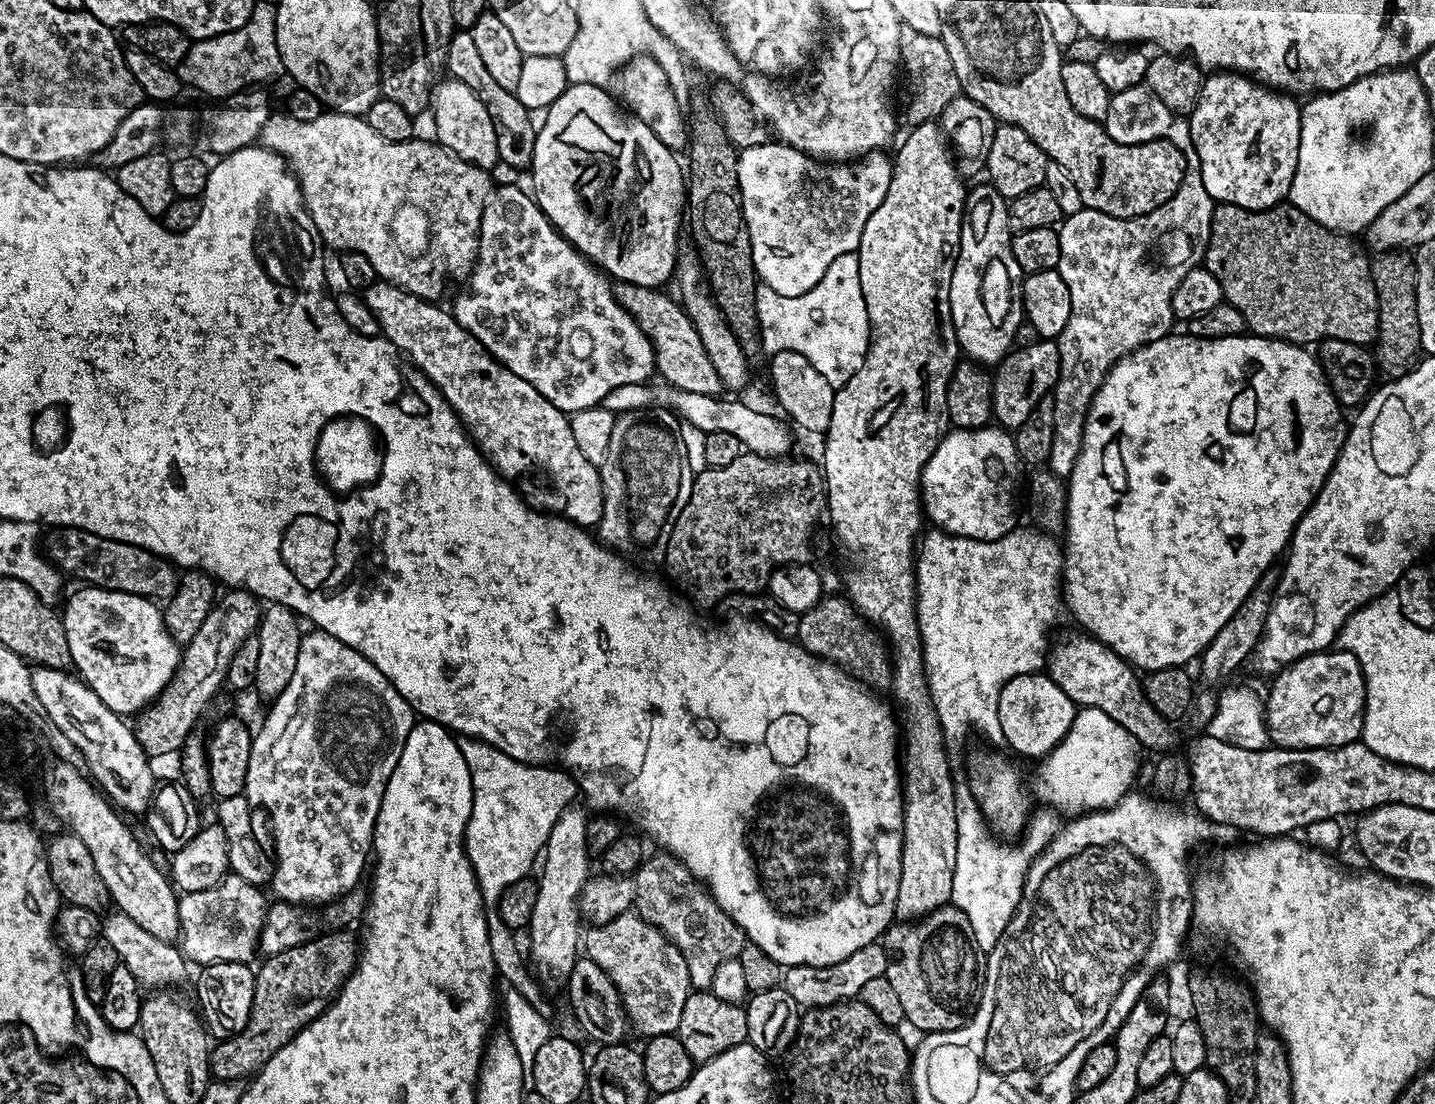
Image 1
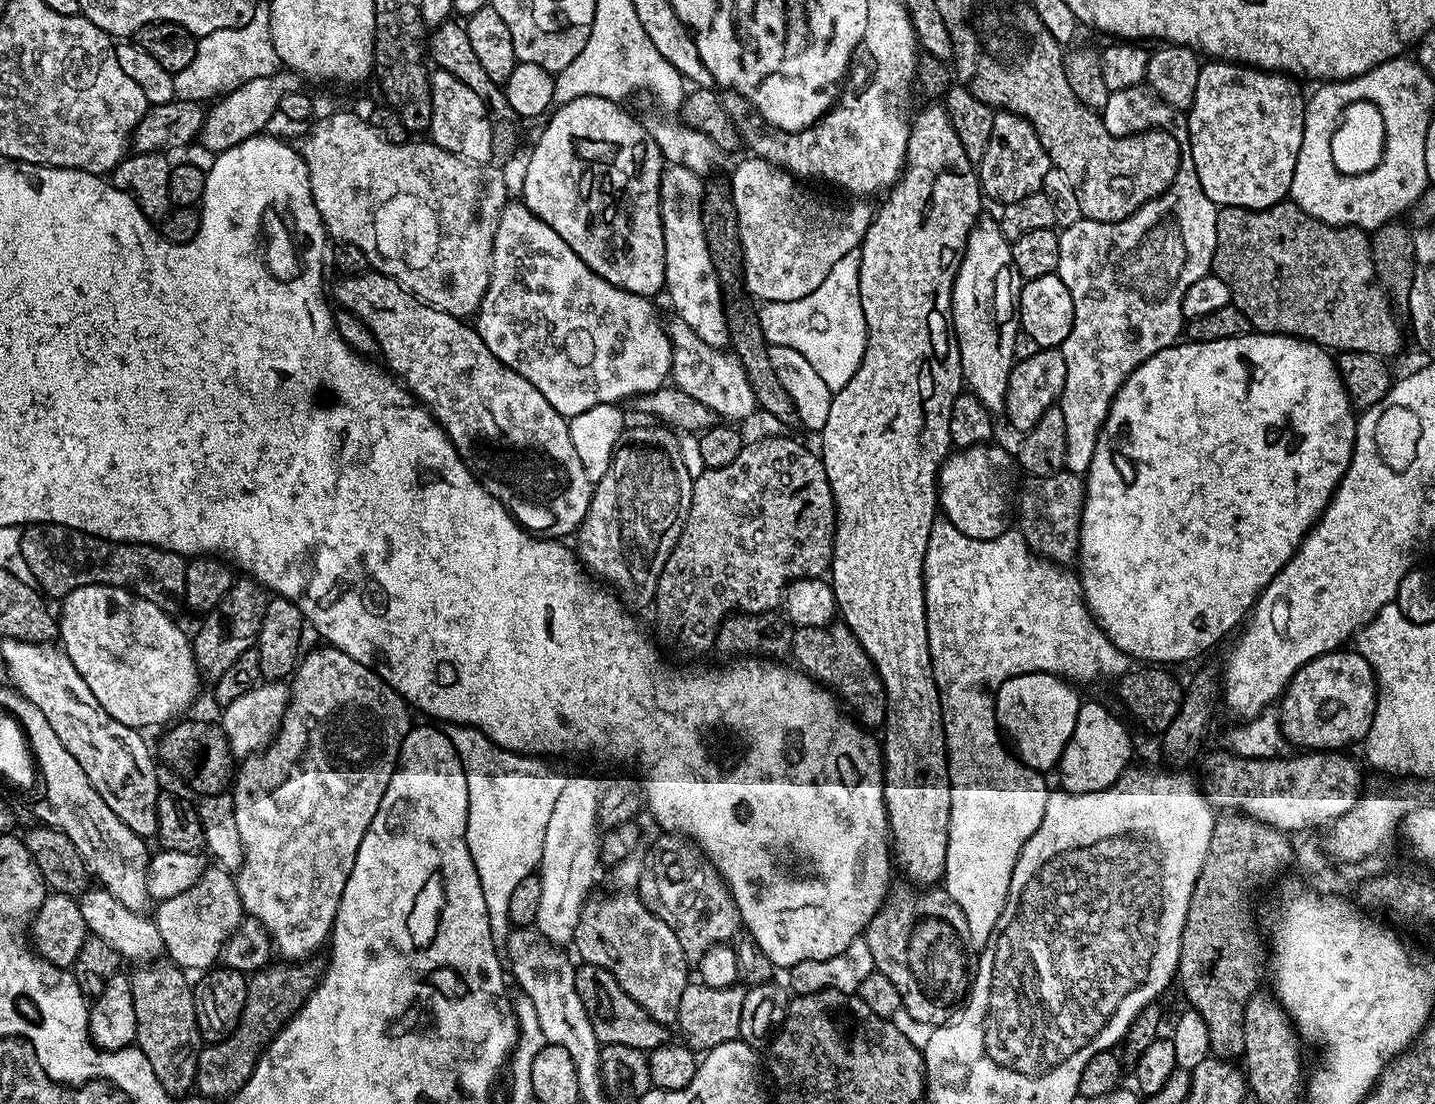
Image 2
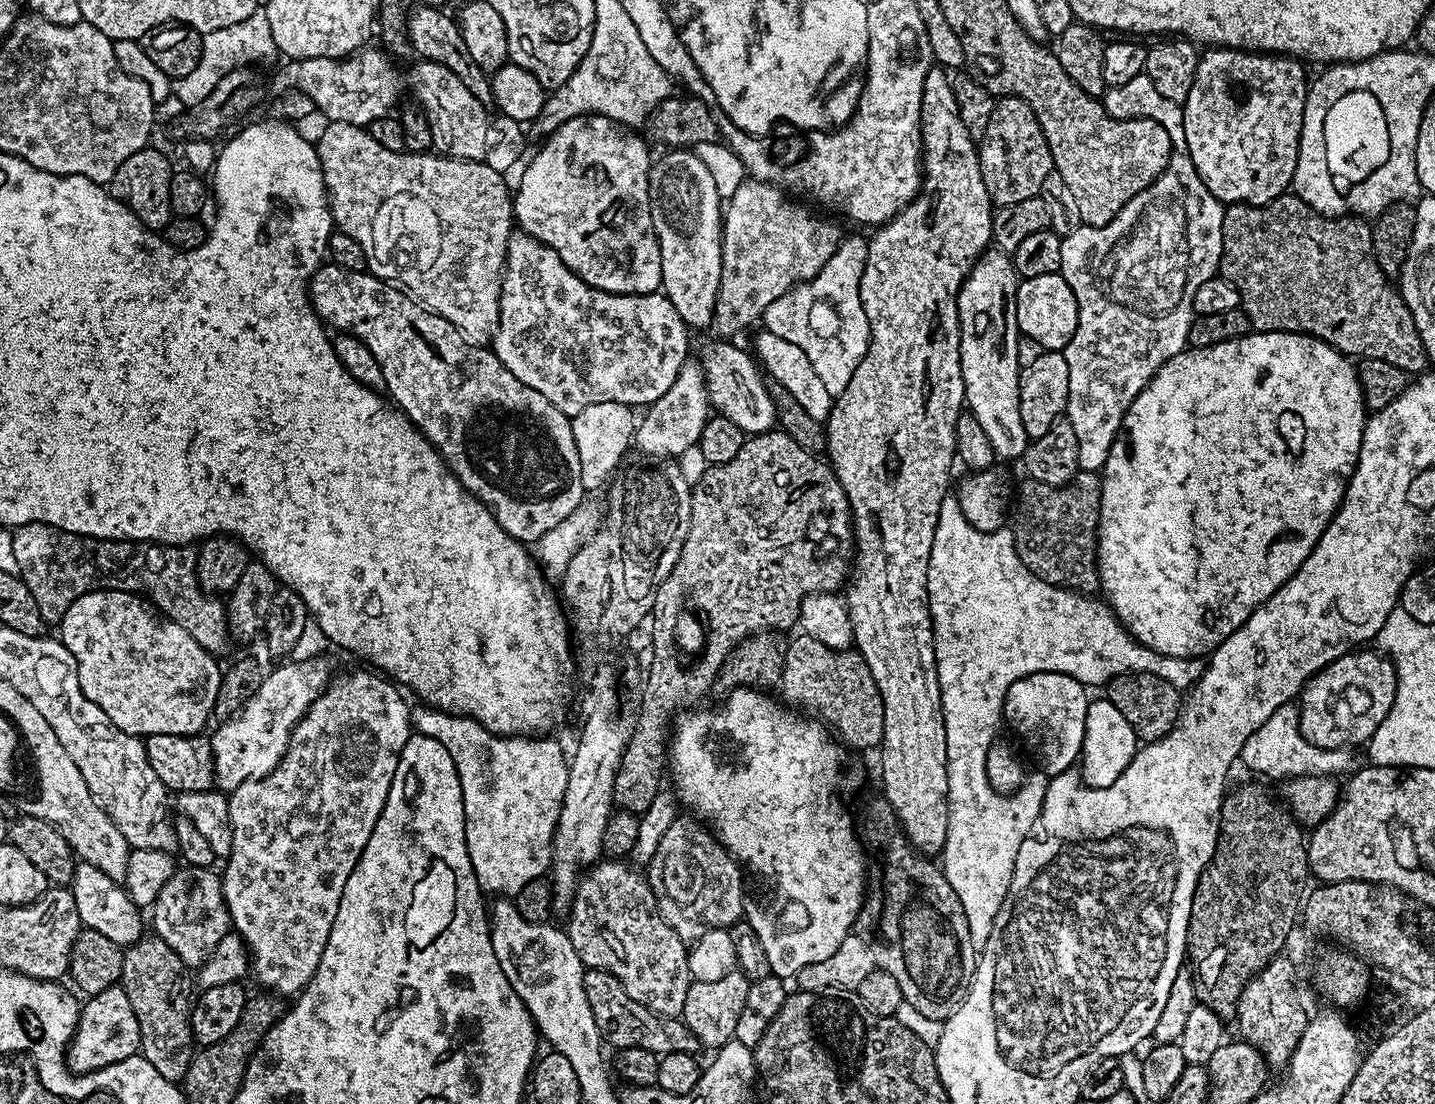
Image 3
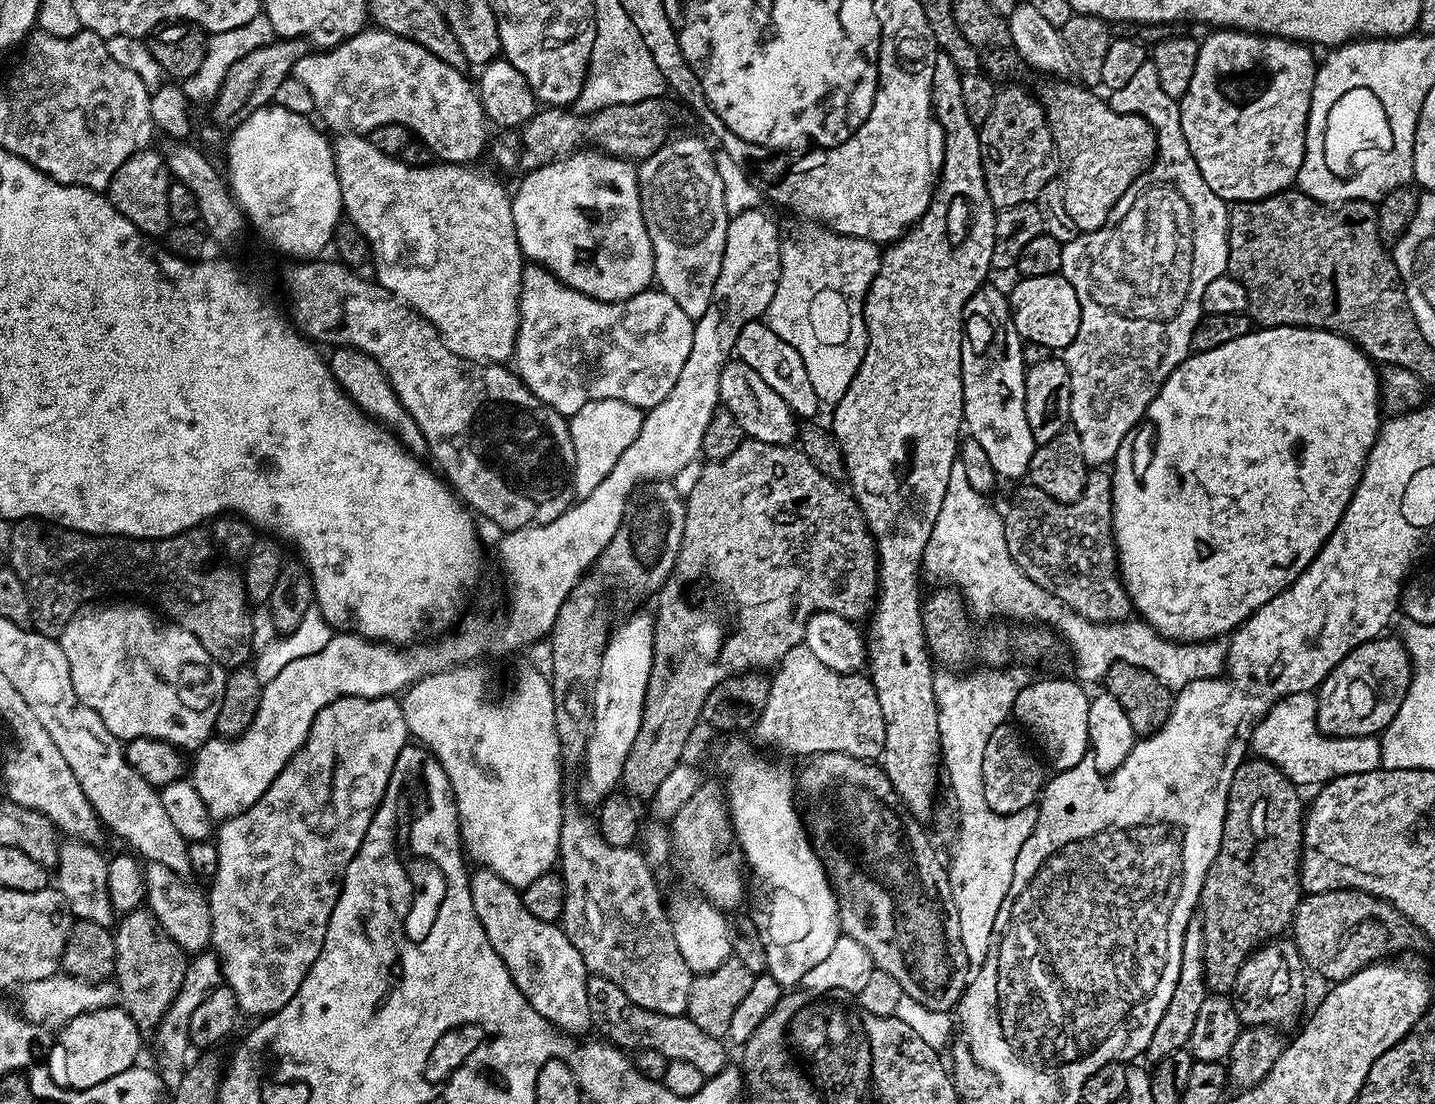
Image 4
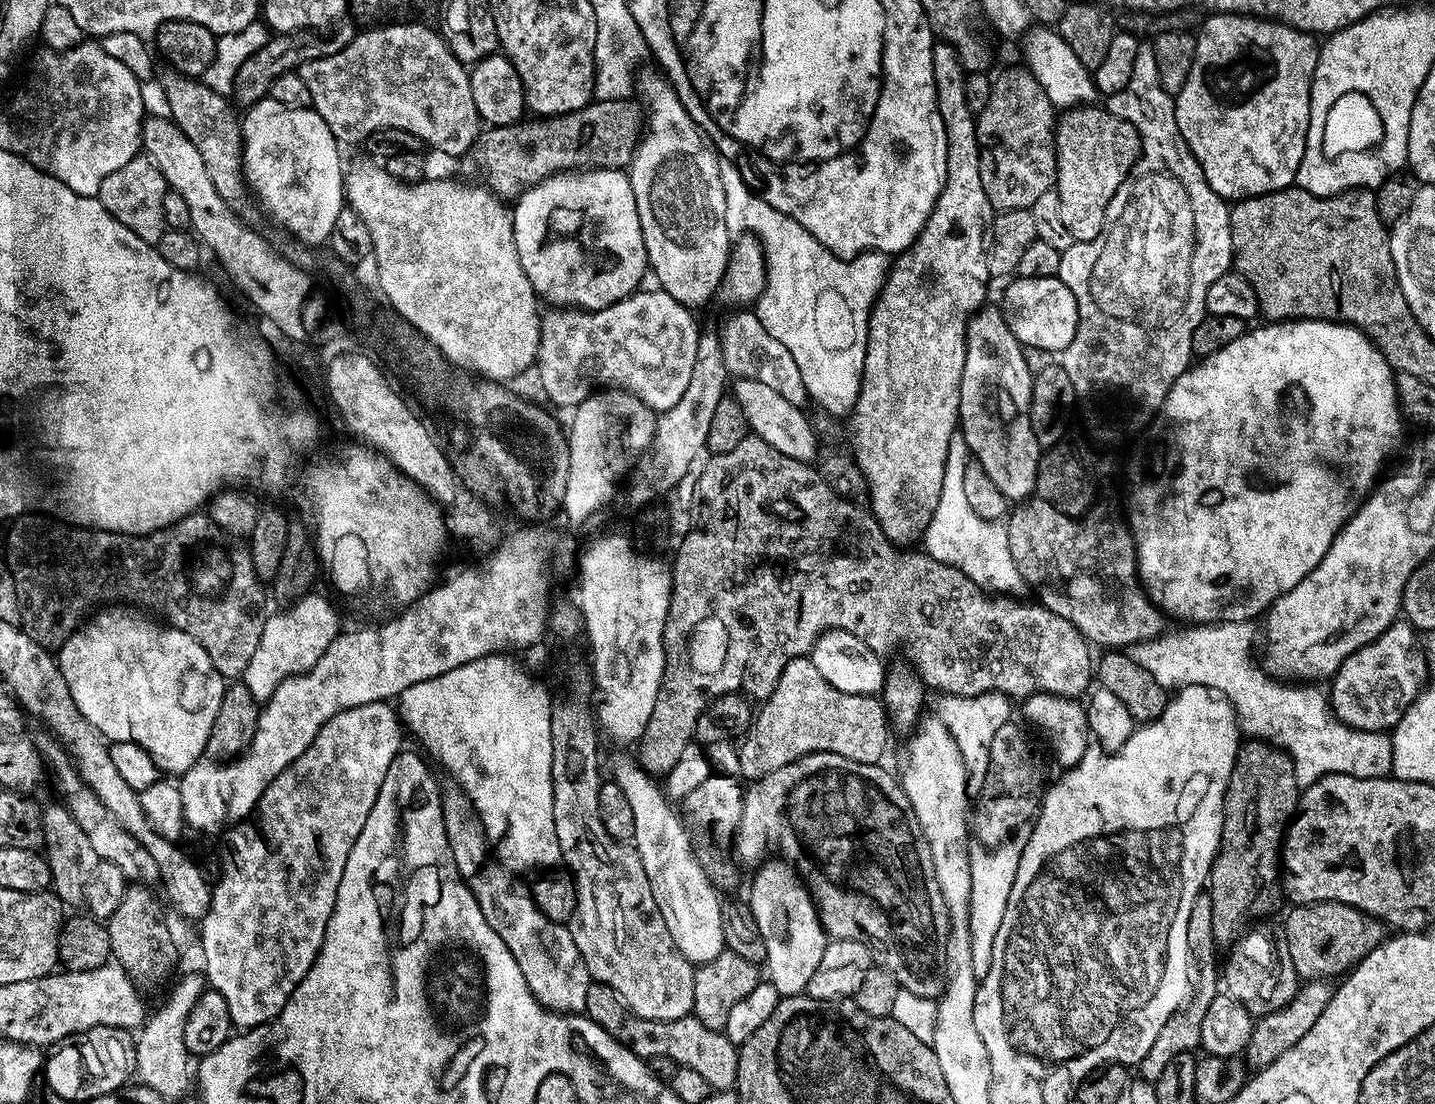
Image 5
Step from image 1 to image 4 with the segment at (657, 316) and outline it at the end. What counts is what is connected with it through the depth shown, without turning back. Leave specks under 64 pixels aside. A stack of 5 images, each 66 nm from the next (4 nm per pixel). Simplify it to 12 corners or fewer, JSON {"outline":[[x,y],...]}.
{"outline":[[750,366],[722,370],[720,404],[745,437],[791,445],[797,417]]}

